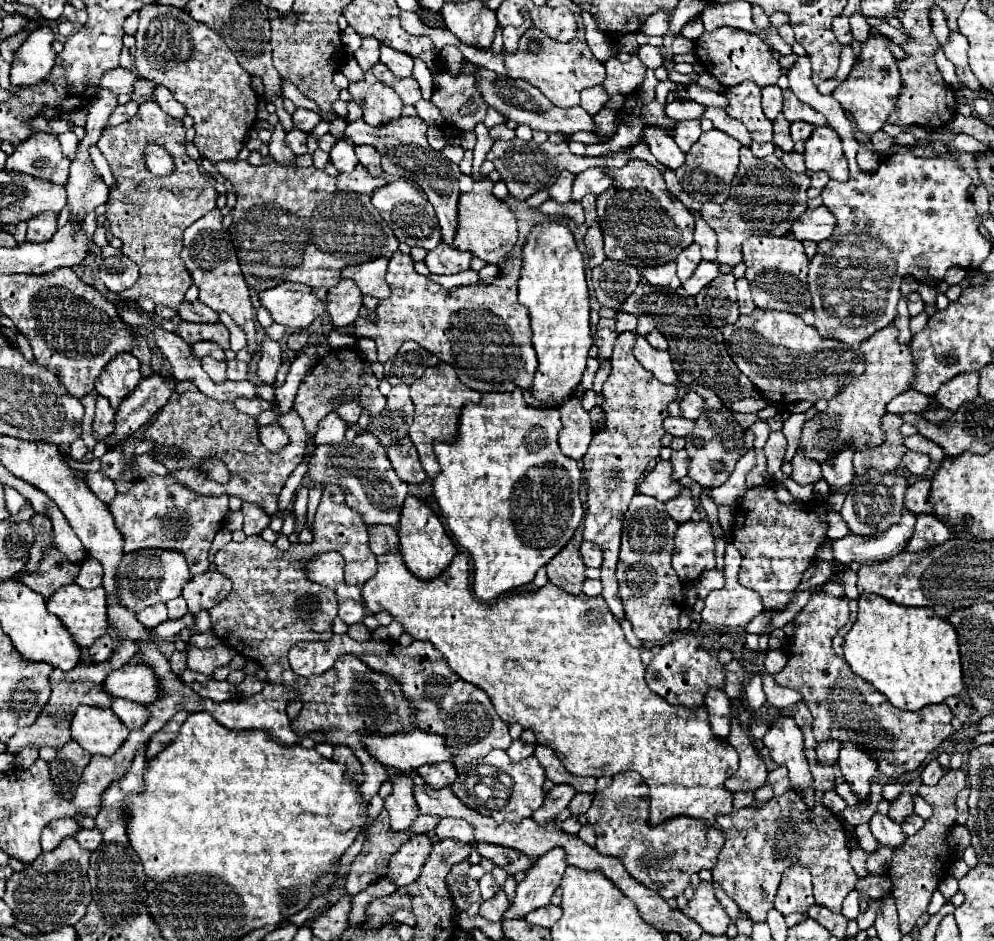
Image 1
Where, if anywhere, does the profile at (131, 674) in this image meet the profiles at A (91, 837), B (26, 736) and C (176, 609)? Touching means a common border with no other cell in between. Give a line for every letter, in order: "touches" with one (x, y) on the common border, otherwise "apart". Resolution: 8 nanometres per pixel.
A: apart
B: touches (105, 678)
C: apart

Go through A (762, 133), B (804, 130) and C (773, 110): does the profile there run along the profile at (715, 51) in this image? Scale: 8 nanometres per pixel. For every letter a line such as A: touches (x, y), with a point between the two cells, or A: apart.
A: touches (746, 81)
B: apart
C: touches (768, 85)

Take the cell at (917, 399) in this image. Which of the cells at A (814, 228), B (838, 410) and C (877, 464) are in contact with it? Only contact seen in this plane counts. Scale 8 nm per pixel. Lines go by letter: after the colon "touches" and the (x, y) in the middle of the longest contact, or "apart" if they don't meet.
A: apart
B: touches (894, 397)
C: touches (893, 413)

